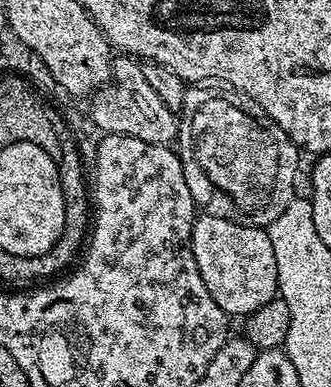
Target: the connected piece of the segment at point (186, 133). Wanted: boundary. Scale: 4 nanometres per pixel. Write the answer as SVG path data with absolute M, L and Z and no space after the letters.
M189 86L185 89L185 97L183 98L183 106L179 113L179 123L177 125L177 139L175 141L175 151L181 157L181 165L183 166L183 178L187 178L187 190L191 190L191 198L194 205L198 209L204 210L208 215L218 216L219 218L227 218L236 224L243 226L251 226L252 228L268 229L271 222L275 222L275 218L279 218L279 214L283 214L283 210L287 210L287 206L295 198L293 192L297 188L297 156L299 149L293 145L291 138L287 138L287 134L283 134L283 130L279 130L279 126L271 117L262 115L260 117L261 124L249 112L244 112L241 108L254 107L253 100L247 98L241 92L234 92L225 86Z

